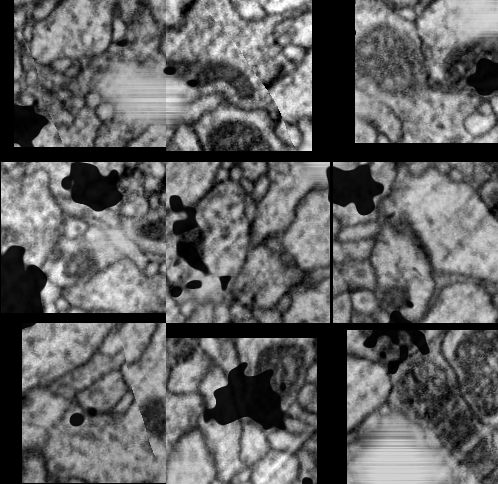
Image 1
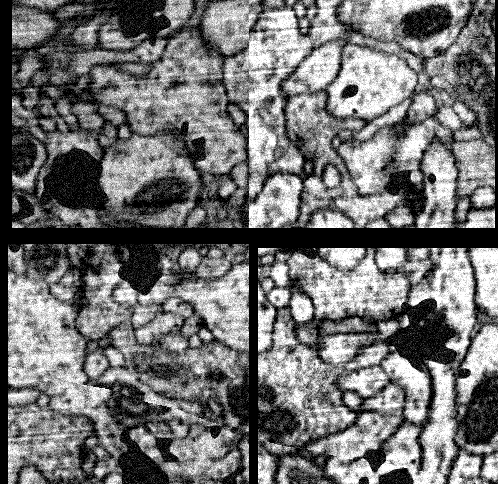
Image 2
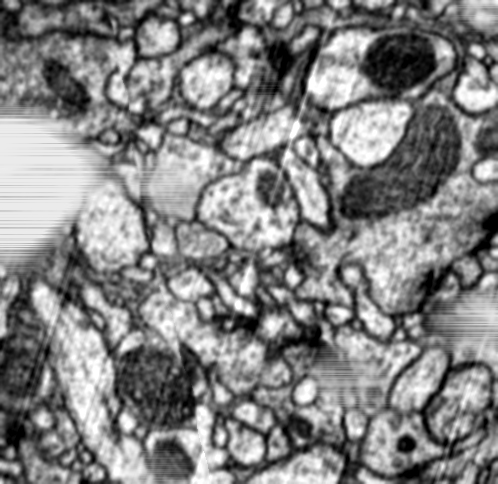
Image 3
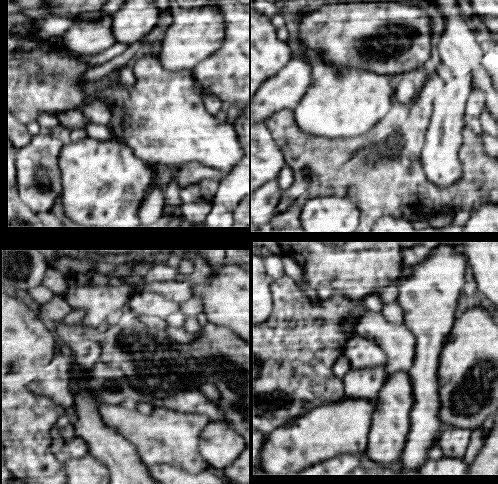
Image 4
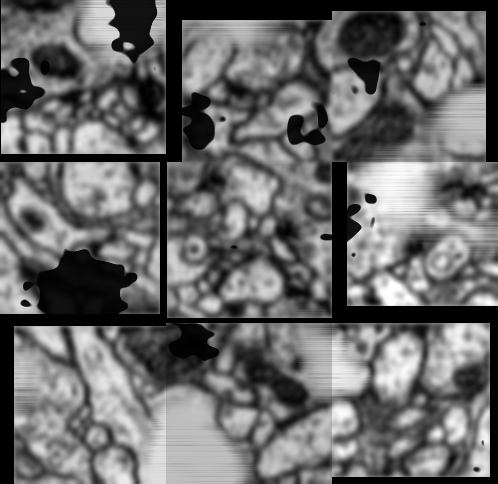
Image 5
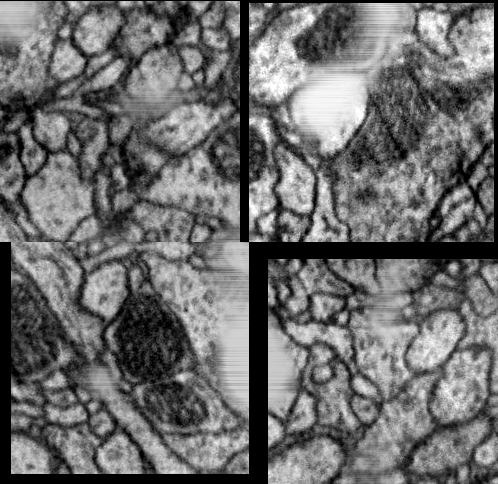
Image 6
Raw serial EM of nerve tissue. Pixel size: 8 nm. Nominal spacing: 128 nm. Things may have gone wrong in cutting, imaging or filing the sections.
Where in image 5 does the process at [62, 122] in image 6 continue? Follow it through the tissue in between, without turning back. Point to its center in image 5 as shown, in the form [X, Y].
[33, 121]

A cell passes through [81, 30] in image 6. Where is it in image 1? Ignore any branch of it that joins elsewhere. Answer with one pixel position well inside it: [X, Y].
[132, 336]

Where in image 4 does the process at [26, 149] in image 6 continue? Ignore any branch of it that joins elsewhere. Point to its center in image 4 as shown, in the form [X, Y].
[40, 159]

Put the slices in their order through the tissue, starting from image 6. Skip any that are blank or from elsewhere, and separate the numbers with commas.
6, 3, 5, 4, 2, 1

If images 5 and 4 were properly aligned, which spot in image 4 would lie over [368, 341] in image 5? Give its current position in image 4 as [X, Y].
[373, 357]

